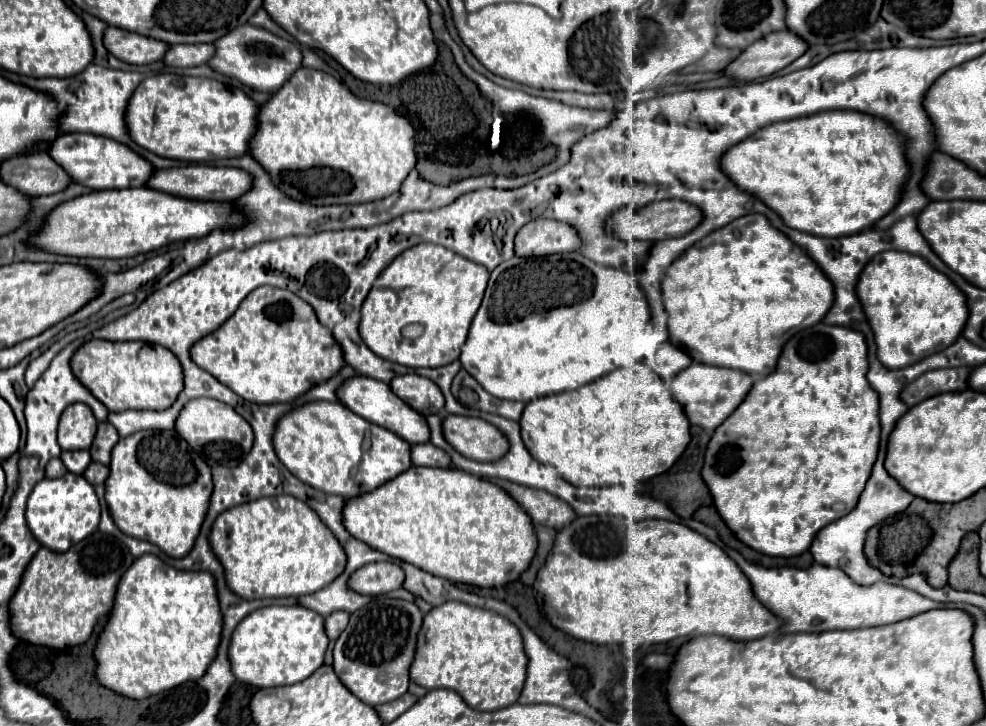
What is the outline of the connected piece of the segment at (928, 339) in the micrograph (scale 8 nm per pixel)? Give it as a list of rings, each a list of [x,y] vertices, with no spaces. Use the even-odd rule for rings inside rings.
[[[884,251],[872,257],[860,273],[856,293],[874,331],[878,359],[888,369],[908,367],[950,347],[962,335],[970,313],[964,293],[944,273],[904,251]]]

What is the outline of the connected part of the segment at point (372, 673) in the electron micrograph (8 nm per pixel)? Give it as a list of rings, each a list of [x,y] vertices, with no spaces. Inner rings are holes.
[[[376,595],[376,597],[366,597],[364,599],[364,607],[360,607],[358,611],[354,611],[350,615],[350,623],[348,627],[340,633],[340,637],[336,639],[334,645],[334,671],[340,677],[340,681],[364,703],[368,705],[382,705],[388,701],[398,699],[400,695],[404,695],[408,691],[410,685],[410,665],[414,661],[414,653],[416,653],[416,639],[418,639],[418,631],[422,627],[424,615],[418,609],[416,603],[404,601],[404,599],[392,599],[386,595]],[[384,671],[388,675],[386,683],[378,681],[378,673]]]

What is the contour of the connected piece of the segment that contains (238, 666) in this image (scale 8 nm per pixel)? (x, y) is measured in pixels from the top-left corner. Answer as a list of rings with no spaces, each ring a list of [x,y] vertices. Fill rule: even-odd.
[[[270,605],[252,611],[252,615],[240,621],[232,635],[228,657],[238,681],[254,687],[278,687],[294,685],[310,677],[324,663],[326,649],[328,635],[324,629],[324,617],[300,605]]]

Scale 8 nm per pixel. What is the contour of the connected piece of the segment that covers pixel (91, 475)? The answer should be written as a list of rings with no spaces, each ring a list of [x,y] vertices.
[[[90,463],[90,465],[88,465],[88,471],[84,473],[84,477],[86,477],[92,485],[104,483],[104,481],[108,479],[108,475],[110,475],[110,467],[100,465],[100,463]]]

